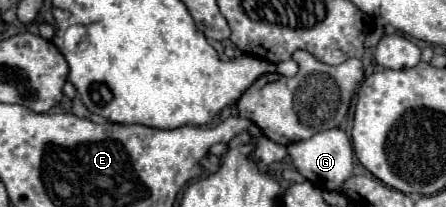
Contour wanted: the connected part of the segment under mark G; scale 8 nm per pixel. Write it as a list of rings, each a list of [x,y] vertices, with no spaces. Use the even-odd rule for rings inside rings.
[[[327,129],[327,131],[321,131],[319,135],[313,135],[307,141],[291,143],[287,147],[287,151],[289,151],[289,157],[293,159],[293,165],[297,167],[297,171],[307,181],[321,183],[317,187],[321,187],[323,191],[339,191],[353,173],[353,147],[351,147],[349,137],[345,135],[345,131],[341,131],[341,129]]]

